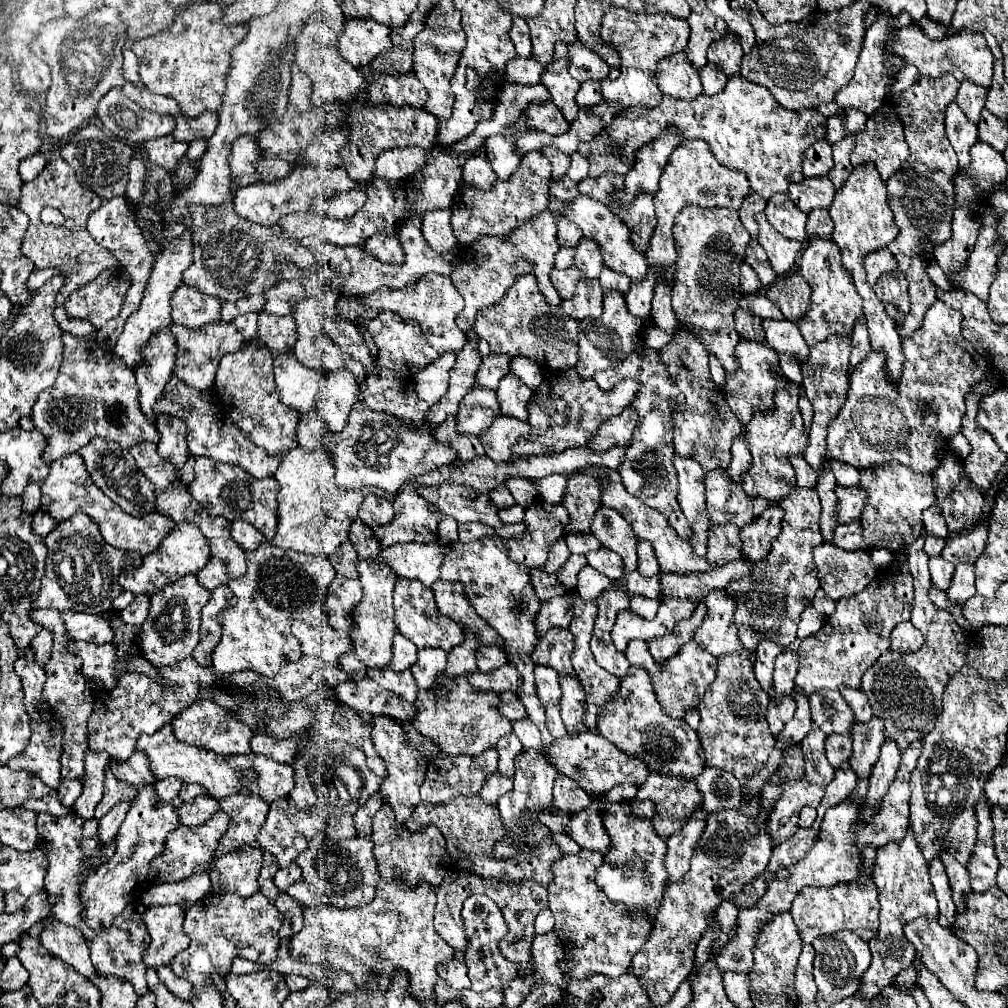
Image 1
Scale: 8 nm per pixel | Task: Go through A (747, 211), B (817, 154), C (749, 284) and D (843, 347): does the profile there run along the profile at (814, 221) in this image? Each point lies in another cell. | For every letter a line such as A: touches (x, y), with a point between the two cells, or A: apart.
A: apart
B: apart
C: apart
D: apart

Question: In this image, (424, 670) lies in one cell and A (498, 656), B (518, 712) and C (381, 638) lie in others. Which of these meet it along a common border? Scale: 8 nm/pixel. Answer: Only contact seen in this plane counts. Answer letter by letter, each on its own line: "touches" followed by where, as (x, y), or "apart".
A: apart
B: apart
C: apart

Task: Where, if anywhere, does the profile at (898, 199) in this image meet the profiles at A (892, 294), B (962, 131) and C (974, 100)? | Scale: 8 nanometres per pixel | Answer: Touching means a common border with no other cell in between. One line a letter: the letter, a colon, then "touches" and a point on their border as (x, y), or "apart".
A: touches (906, 280)
B: touches (946, 135)
C: touches (957, 90)

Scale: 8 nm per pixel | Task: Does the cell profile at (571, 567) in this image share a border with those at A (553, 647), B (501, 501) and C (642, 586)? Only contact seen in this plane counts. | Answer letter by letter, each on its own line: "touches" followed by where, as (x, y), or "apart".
A: apart
B: apart
C: apart

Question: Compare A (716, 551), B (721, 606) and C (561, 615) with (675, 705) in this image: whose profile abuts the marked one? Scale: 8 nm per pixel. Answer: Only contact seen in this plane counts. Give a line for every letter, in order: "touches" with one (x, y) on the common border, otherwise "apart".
A: apart
B: touches (704, 648)
C: apart

